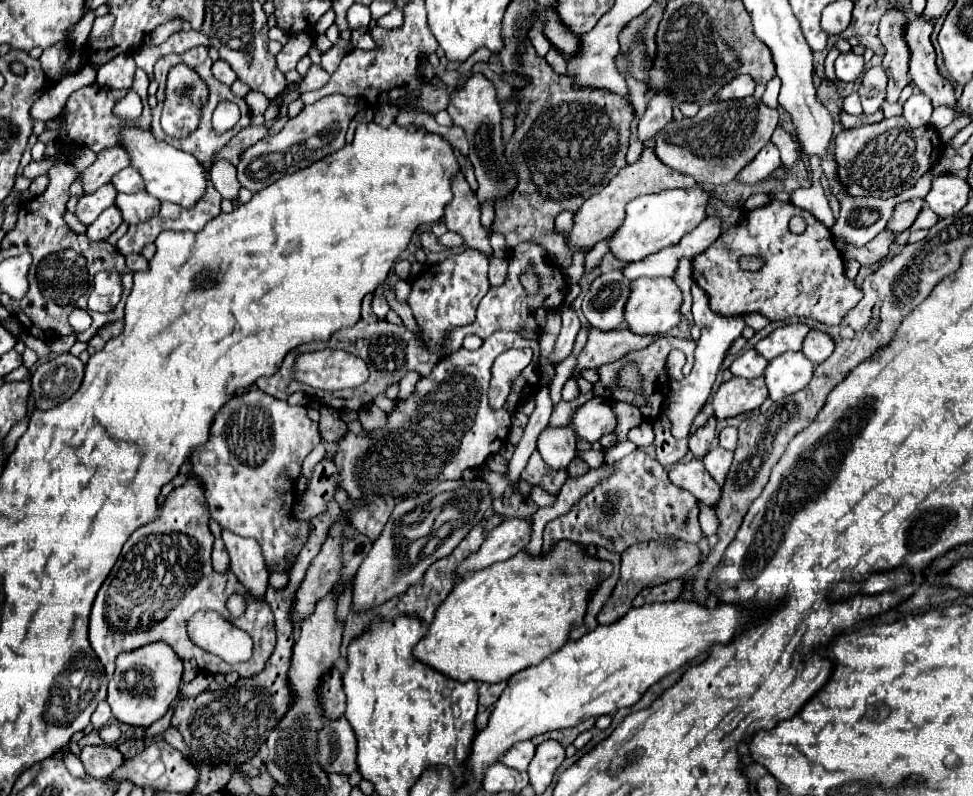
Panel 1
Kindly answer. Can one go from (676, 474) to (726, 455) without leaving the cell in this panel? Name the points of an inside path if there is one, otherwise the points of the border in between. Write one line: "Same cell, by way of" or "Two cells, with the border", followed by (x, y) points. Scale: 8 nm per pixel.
Two cells, with the border (701, 459), (701, 461), (704, 463), (704, 466), (706, 467), (706, 470), (708, 470), (709, 475), (712, 476), (712, 478), (721, 487)

